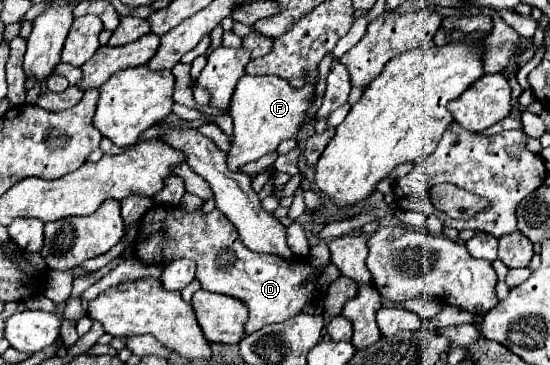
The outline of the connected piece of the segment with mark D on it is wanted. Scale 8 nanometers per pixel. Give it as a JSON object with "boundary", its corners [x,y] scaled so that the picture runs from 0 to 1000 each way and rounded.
{"boundary":[[[315,559],[278,564],[256,608],[253,647],[242,668],[245,701],[264,712],[264,723],[285,718],[315,718],[325,701],[347,707],[358,718],[358,767],[369,795],[416,805],[435,816],[453,844],[453,877],[445,888],[445,910],[456,915],[485,888],[507,888],[522,871],[533,871],[551,855],[558,833],[565,833],[576,805],[576,773],[584,751],[565,729],[562,707],[536,701],[533,712],[518,712],[504,696],[467,696],[456,690],[435,658],[427,619],[413,603],[409,586],[387,575],[369,586],[355,581],[325,581]]]}

